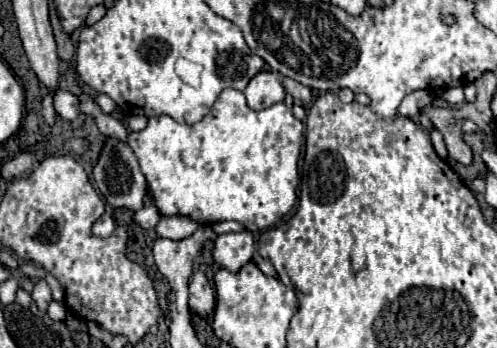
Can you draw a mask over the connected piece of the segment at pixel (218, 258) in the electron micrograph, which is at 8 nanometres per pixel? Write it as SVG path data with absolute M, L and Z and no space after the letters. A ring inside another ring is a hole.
M250 231L242 233L224 233L218 235L214 247L214 261L218 267L228 269L230 273L238 273L248 261L252 261L254 239Z

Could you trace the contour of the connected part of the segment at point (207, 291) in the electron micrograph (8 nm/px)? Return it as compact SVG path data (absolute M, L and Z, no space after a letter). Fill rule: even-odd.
M202 271L194 273L190 279L190 309L202 319L208 319L214 311L214 291Z

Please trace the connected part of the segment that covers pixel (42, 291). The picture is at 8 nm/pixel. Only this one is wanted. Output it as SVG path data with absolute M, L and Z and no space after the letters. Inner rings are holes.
M40 279L40 281L34 285L34 289L32 289L32 299L34 299L34 303L38 305L40 311L46 311L46 309L48 309L48 303L52 301L52 295L50 295L50 287L48 287L48 283L46 283L44 279Z

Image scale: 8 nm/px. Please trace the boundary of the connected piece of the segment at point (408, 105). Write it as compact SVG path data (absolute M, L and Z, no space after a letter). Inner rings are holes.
M412 91L408 97L404 97L404 101L400 103L398 111L404 117L416 117L430 103L432 103L432 97L430 97L428 91Z

